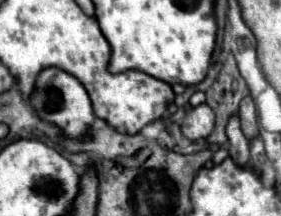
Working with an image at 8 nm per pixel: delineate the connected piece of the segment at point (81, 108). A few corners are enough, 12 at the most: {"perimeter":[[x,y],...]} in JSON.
{"perimeter":[[45,68],[27,100],[79,138],[95,120],[83,84]]}

